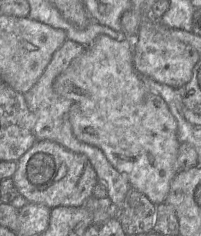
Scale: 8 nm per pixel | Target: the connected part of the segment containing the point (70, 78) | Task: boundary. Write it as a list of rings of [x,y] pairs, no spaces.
[[[104,34],[97,36],[91,44],[86,46],[84,52],[76,57],[71,64],[56,77],[53,82],[53,89],[57,94],[71,102],[69,120],[75,137],[81,142],[99,148],[105,154],[111,165],[127,177],[132,189],[144,194],[156,206],[164,203],[169,193],[170,184],[178,173],[177,157],[181,143],[177,135],[177,121],[163,98],[151,91],[140,79],[139,72],[133,65],[133,40],[126,37],[126,39],[119,41]]]

